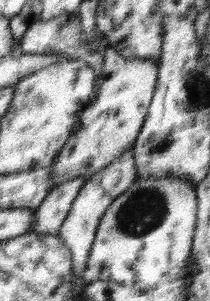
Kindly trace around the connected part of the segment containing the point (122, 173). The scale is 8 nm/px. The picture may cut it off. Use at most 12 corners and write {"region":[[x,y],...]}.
{"region":[[133,150],[84,185],[60,236],[86,275],[103,214],[137,178]]}

